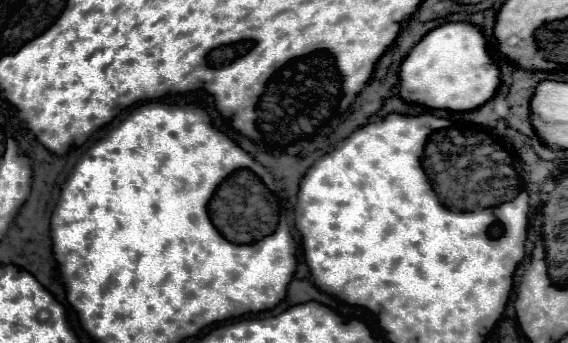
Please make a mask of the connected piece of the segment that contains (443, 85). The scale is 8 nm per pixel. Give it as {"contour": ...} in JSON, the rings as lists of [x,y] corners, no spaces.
{"contour":[[[446,22],[430,30],[400,66],[400,96],[428,108],[474,110],[486,104],[500,84],[500,70],[488,54],[482,30],[468,22]]]}

